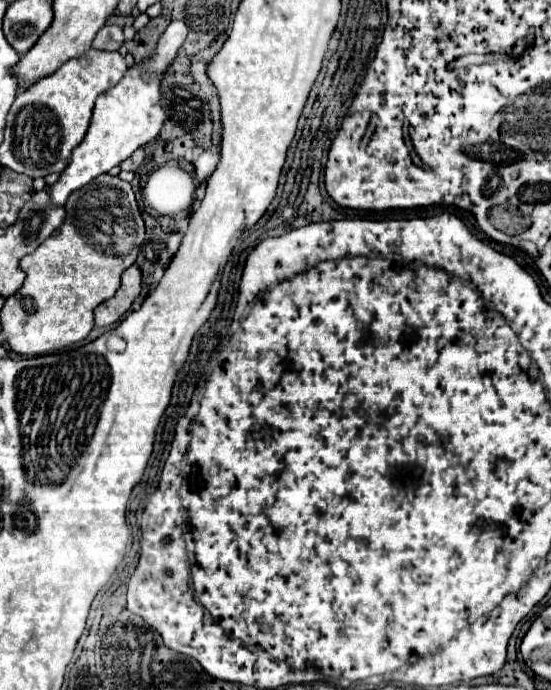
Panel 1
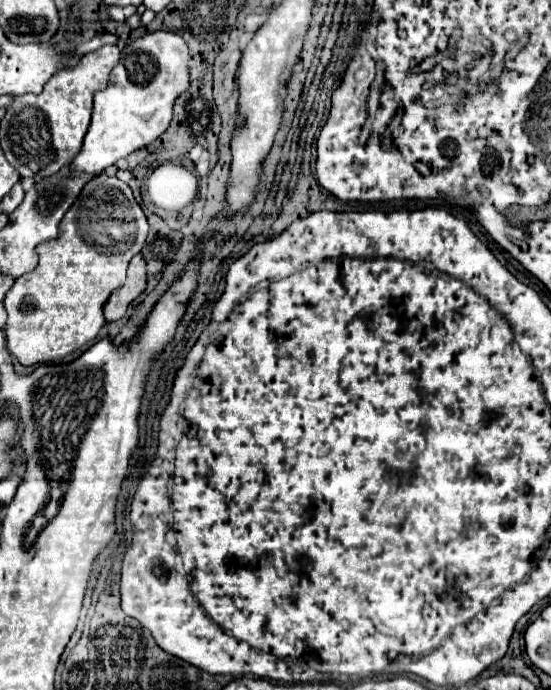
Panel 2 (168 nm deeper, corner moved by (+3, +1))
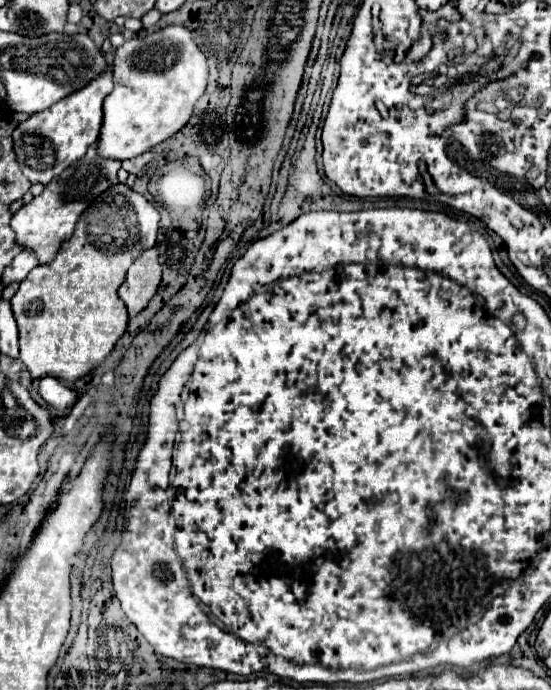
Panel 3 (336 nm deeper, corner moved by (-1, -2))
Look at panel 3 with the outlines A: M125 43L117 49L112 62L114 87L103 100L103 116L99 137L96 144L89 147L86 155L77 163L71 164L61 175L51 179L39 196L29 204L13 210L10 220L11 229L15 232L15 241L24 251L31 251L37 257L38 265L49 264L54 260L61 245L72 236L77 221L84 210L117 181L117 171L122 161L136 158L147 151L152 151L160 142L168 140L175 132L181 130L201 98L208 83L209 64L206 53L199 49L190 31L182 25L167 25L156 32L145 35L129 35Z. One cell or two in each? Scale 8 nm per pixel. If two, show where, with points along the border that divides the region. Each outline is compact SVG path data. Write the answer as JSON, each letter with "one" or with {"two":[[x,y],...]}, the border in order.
{"A":{"two":[[96,144],[95,151],[99,155],[121,161]]}}

